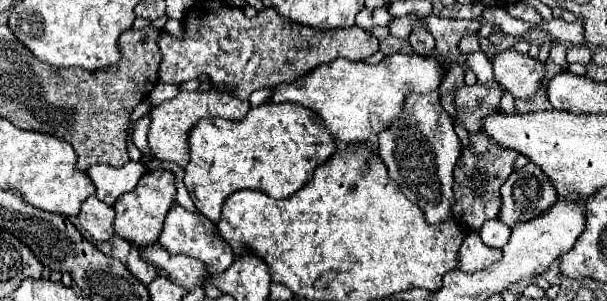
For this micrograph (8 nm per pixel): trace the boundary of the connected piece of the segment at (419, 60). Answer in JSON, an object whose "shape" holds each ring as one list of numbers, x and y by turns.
{"shape":[[413,52,385,56,379,64,349,62,345,58,337,58,329,64,321,64,321,66,313,68,311,72,307,72,305,76,299,76,293,82,277,84,275,88,271,88,269,100,271,102,295,102,295,104,301,104,301,106,317,112,325,120,327,130,331,132,331,136,337,142,351,144,351,142,373,140,379,132,387,130,391,126,391,120,401,114,401,106,405,102,405,96,411,90,417,90,417,92,423,92,423,94,435,90,441,82,441,76,443,76,443,72,441,72,441,66,439,66,437,58,423,58,423,56,417,56]]}

